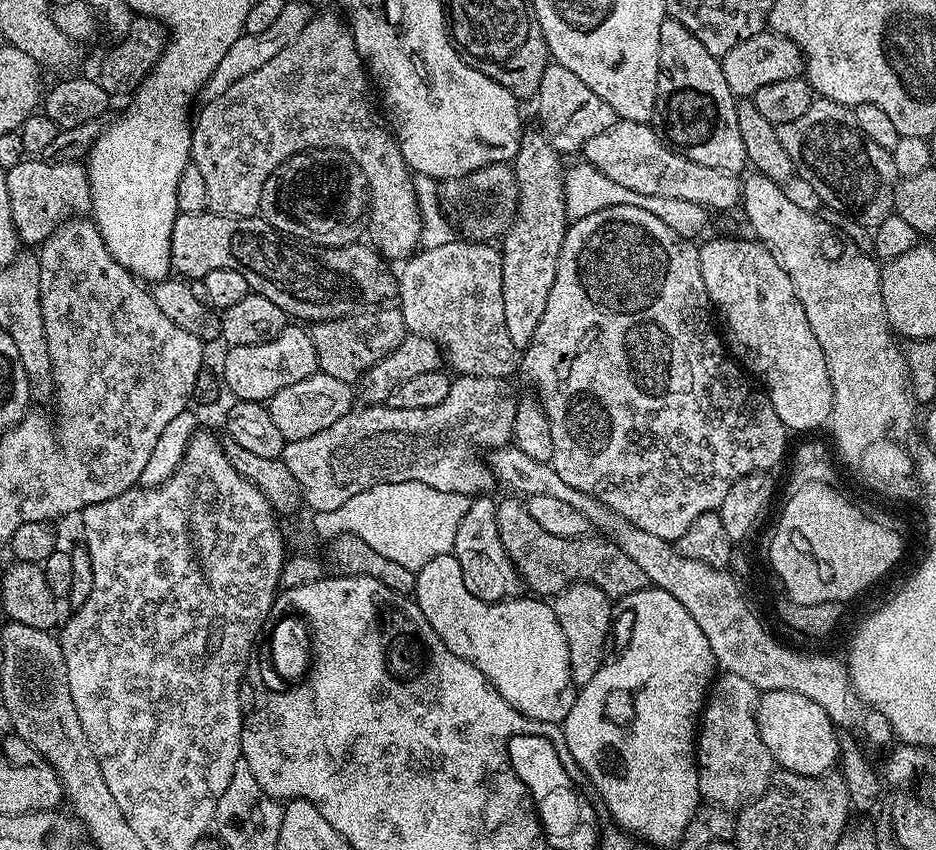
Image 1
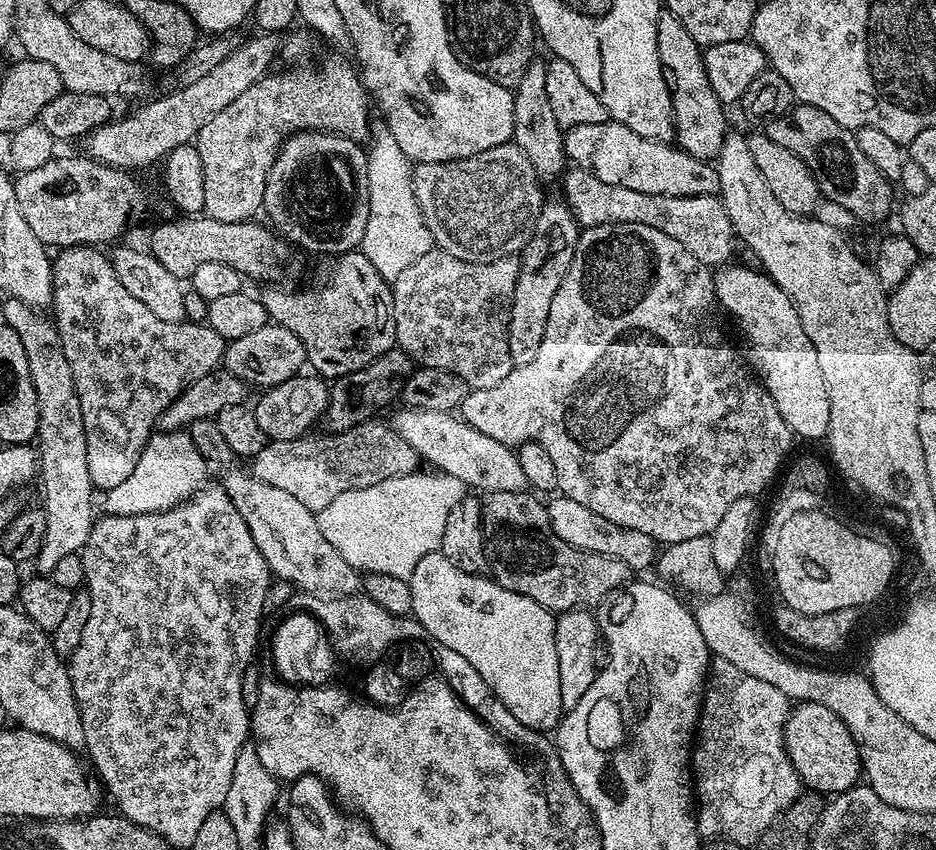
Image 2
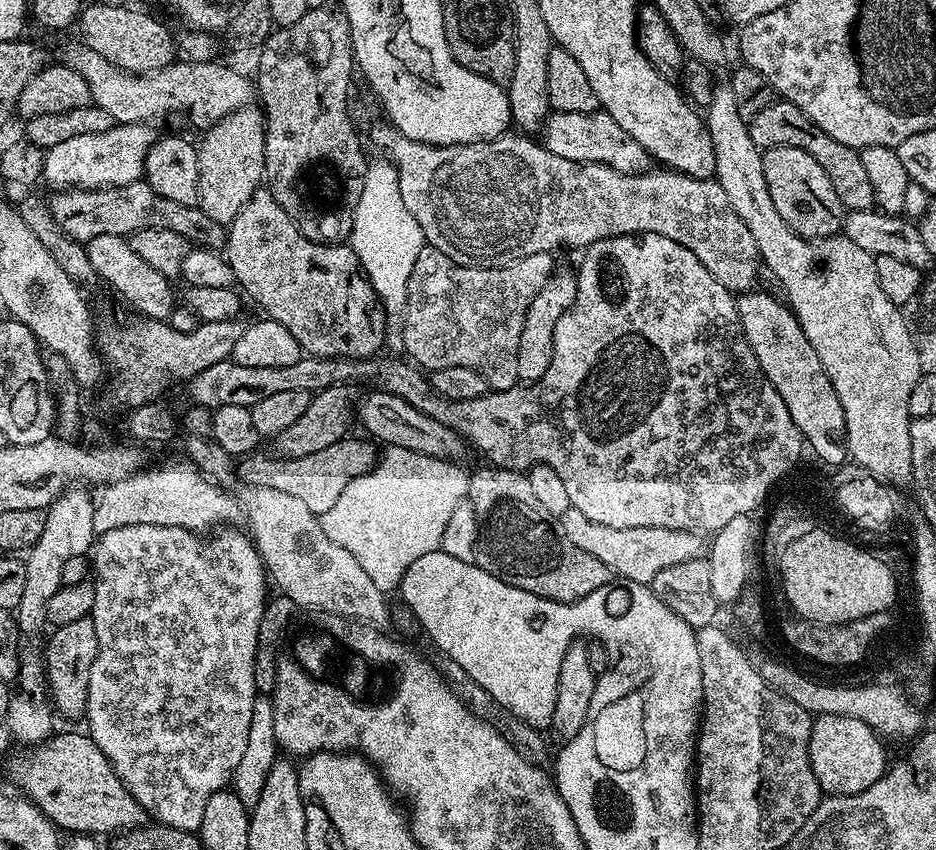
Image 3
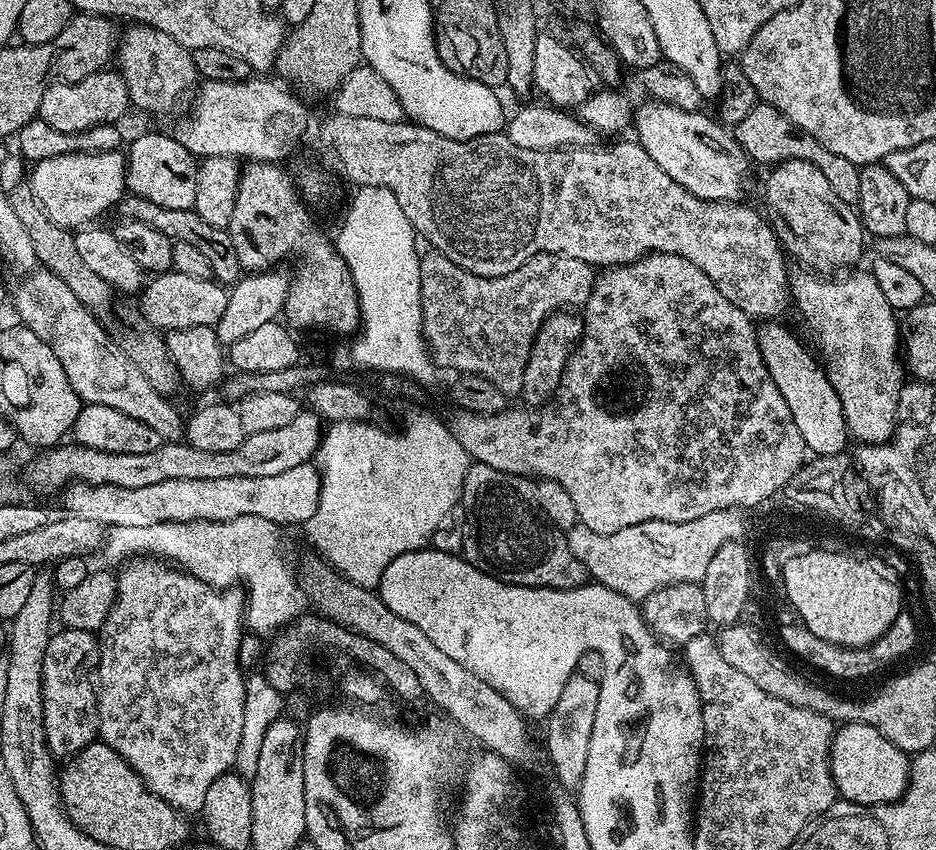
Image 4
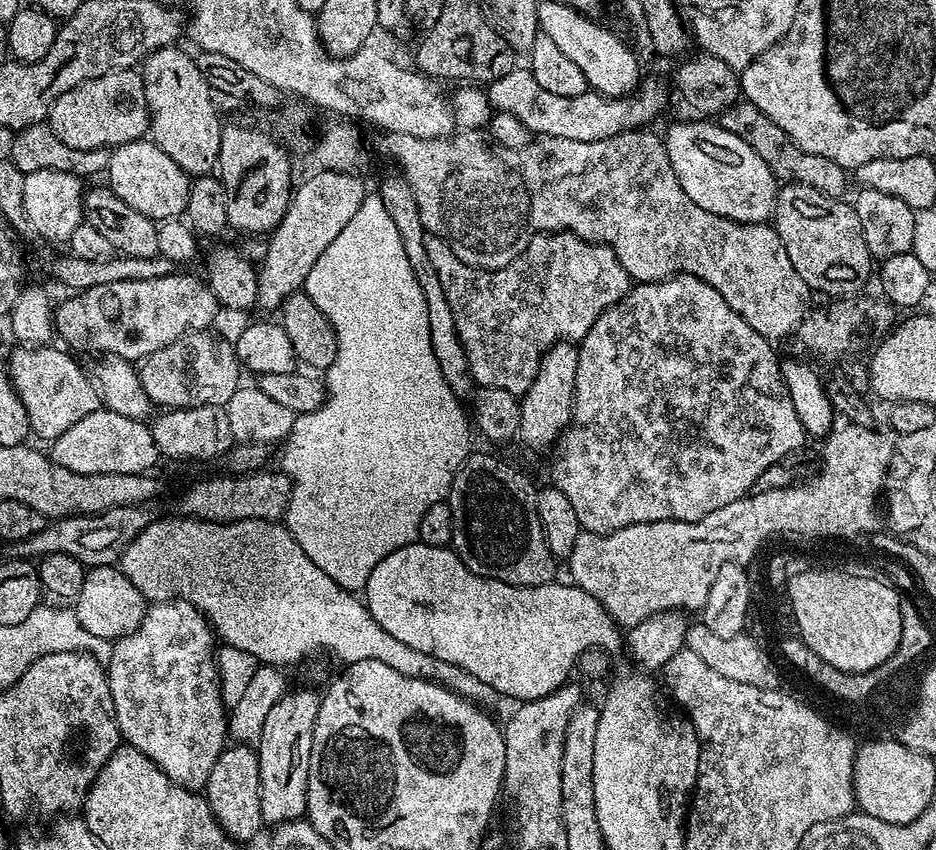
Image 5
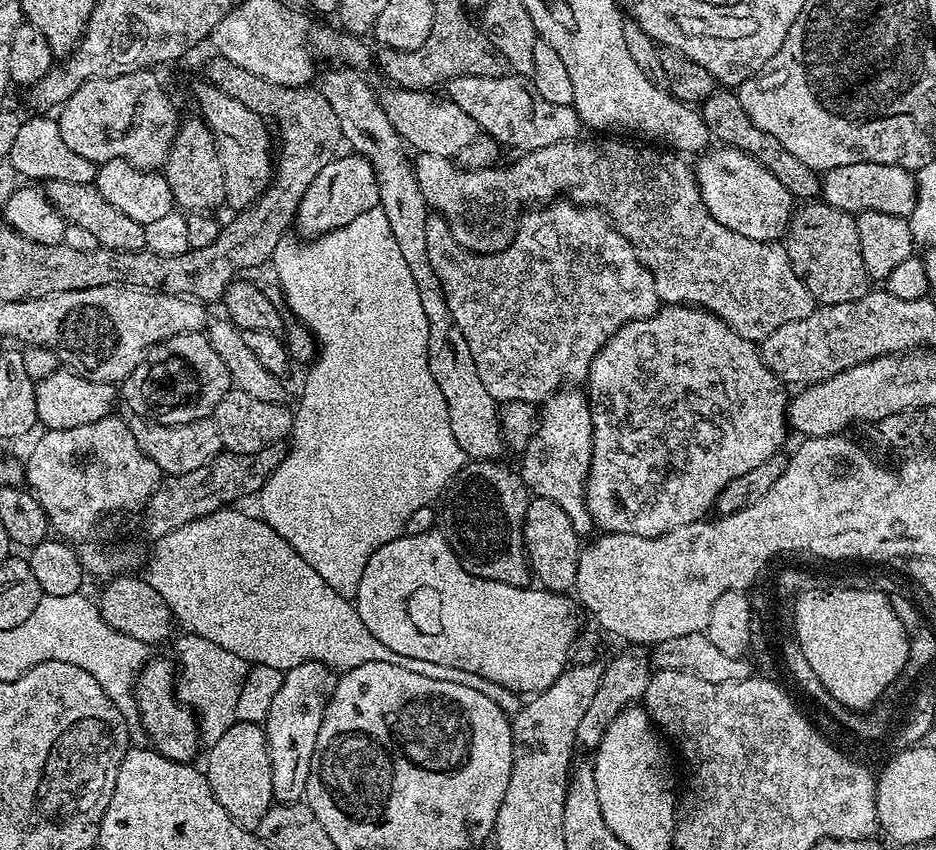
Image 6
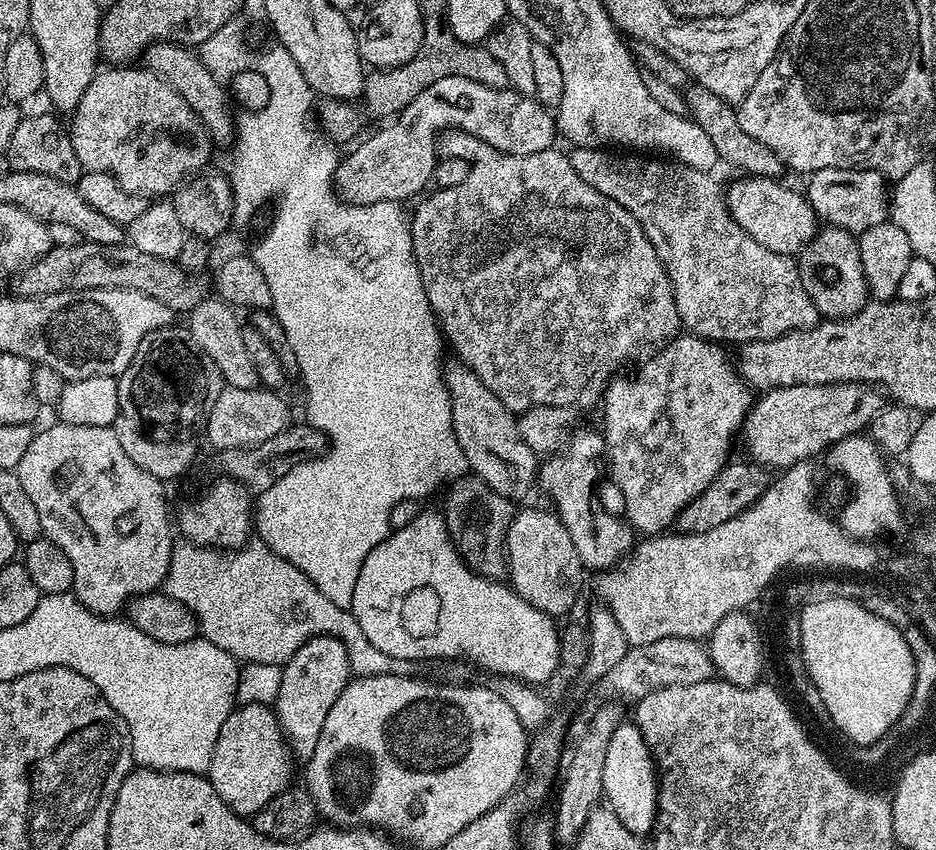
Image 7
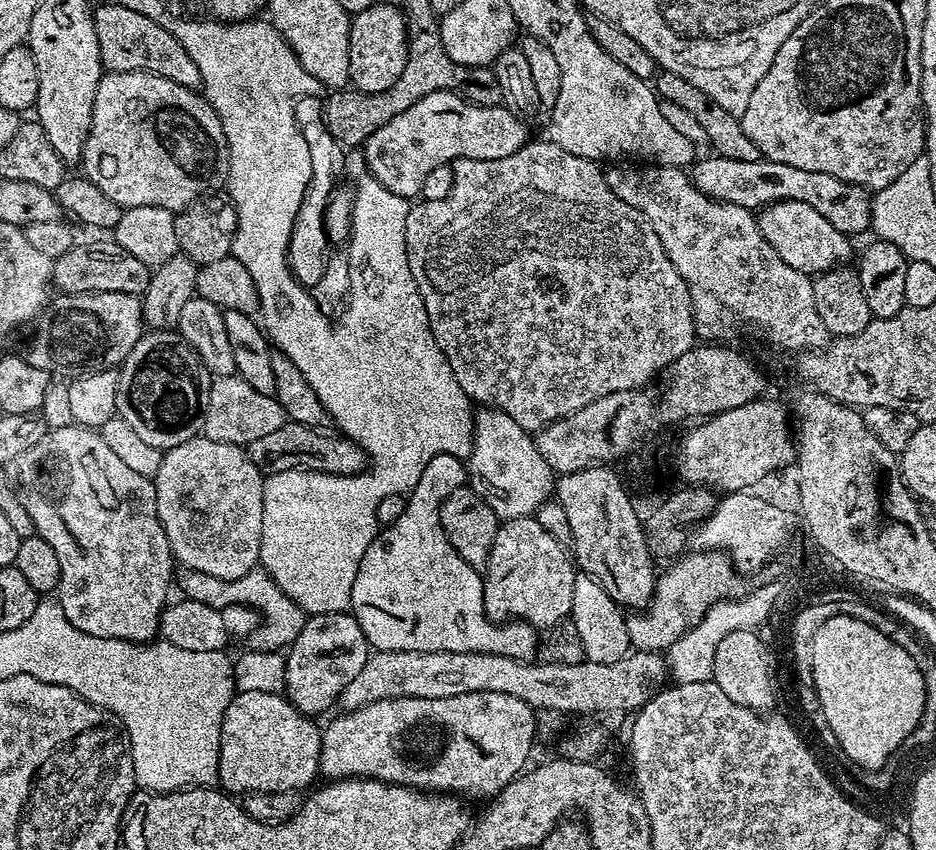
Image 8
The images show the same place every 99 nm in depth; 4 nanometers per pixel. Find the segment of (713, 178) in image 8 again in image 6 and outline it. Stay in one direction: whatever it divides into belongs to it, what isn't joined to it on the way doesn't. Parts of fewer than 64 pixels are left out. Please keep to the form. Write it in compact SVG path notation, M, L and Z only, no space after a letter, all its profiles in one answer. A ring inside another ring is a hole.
M854 162L854 166L838 166L822 176L823 203L843 212L859 214L878 210L882 214L908 217L916 201L916 177L909 169L886 166L878 162Z

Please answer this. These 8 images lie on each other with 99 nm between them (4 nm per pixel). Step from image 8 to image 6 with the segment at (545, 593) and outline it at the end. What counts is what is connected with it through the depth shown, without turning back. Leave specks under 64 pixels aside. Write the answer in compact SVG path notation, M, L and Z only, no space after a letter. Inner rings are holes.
M529 499L524 519L524 548L528 552L528 562L532 565L532 574L539 587L549 592L571 593L576 587L581 547L582 537L574 530L562 506L554 506L554 502L549 500Z

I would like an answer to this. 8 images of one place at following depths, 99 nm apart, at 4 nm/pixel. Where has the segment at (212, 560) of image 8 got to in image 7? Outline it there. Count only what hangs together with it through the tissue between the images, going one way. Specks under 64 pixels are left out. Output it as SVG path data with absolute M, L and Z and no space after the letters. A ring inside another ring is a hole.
M216 478L220 480L216 480L213 482L212 485L209 486L209 488L204 488L201 490L200 493L197 494L196 497L193 498L193 500L188 500L185 502L184 505L180 508L180 528L178 524L178 532L180 535L180 532L185 541L190 544L200 544L203 548L219 548L221 550L235 550L247 543L249 543L250 540L250 533L253 531L254 528L254 500L253 497L250 495L248 489L243 488L241 484L236 483L234 480L230 480L227 478Z

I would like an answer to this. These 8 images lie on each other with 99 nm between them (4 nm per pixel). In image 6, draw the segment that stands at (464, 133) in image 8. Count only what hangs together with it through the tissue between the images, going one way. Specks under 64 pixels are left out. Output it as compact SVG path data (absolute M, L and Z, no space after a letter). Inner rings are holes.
M515 74L494 78L459 76L447 81L446 88L452 101L474 118L477 129L493 136L505 149L520 148L516 150L521 153L533 152L542 146L554 146L581 135L582 125L576 109L571 104L546 102L529 77ZM337 155L326 166L322 166L314 182L310 182L306 194L302 194L295 223L295 227L300 228L301 237L315 238L338 230L358 218L358 214L366 214L366 210L374 210L379 205L378 178L370 162L364 156L347 155Z

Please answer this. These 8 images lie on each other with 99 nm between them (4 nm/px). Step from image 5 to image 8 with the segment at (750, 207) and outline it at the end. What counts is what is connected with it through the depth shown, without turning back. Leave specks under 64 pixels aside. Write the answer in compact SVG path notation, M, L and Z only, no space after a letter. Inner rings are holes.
M779 200L773 204L765 204L759 209L756 224L762 230L766 242L778 250L778 258L786 262L786 266L794 266L794 270L809 274L828 272L832 268L843 265L844 260L852 252L853 241L843 232L834 230L814 206L806 206L806 202L797 200Z

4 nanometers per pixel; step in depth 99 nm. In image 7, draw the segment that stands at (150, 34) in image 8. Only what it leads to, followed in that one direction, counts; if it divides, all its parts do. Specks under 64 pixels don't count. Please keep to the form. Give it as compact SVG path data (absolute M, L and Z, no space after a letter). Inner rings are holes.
M158 40L144 51L142 64L159 80L167 82L186 102L186 106L190 106L190 110L196 112L196 116L203 122L204 128L211 136L213 145L233 143L236 135L236 120L234 112L232 116L233 105L230 103L229 89L210 74L210 70L191 47L173 44L171 40Z

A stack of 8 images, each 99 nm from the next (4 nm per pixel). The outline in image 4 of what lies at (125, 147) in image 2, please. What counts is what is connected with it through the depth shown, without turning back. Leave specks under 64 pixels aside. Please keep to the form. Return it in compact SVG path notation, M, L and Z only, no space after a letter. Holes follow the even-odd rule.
M123 151L71 152L37 160L30 168L30 183L50 222L69 230L91 225L107 208L121 203L128 186L128 161Z

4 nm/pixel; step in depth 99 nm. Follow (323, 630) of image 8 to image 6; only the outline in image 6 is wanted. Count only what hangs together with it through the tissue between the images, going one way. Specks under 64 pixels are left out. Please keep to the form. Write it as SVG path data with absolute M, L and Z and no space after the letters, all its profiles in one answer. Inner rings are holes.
M302 662L284 673L282 686L270 714L262 727L270 750L270 774L274 777L273 801L294 804L305 799L306 778L310 778L310 758L314 758L314 742L318 742L318 729L322 727L322 714L336 689L338 676L322 662Z

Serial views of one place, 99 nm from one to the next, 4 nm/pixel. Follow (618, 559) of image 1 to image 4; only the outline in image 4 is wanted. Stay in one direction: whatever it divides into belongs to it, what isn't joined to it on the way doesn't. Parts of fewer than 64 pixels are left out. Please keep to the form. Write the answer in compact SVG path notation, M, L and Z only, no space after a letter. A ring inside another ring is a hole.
M469 463L460 504L468 511L468 521L463 521L462 524L464 534L462 555L478 570L507 584L517 584L527 588L570 590L580 588L589 579L588 571L582 566L582 562L574 558L568 545L567 535L544 519L536 501L536 489L529 477L506 474L502 470L494 470L494 466Z

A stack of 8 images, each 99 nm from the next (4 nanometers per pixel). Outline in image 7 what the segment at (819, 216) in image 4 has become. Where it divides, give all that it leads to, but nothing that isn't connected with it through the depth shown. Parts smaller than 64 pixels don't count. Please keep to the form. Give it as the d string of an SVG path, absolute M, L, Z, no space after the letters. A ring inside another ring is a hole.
M831 226L821 227L816 237L799 253L798 267L802 286L806 286L806 294L821 317L845 320L869 304L866 274L862 274L860 241L853 233Z

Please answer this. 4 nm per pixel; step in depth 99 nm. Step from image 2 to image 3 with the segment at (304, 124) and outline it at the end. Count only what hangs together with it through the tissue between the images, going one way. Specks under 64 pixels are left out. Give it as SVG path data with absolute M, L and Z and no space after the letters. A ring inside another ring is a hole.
M245 106L232 113L224 120L219 120L203 133L204 141L198 144L198 194L200 199L198 207L214 222L225 226L231 224L232 219L250 202L250 198L261 187L264 180L264 130L266 117L259 107Z

